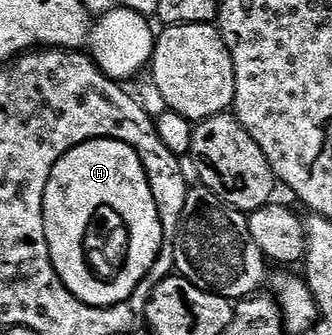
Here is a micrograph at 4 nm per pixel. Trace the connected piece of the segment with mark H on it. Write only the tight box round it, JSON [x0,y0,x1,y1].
[44,139,162,304]

